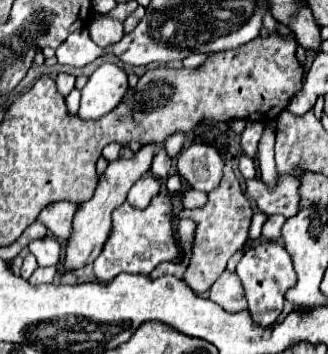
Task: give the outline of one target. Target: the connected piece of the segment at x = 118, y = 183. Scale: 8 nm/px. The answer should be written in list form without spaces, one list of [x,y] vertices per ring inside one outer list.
[[[147,143],[147,145],[141,145],[141,149],[131,159],[117,159],[117,161],[109,163],[107,171],[103,173],[103,177],[97,185],[93,199],[83,203],[75,213],[73,235],[71,235],[71,239],[67,241],[67,247],[65,247],[63,271],[73,271],[73,269],[79,269],[79,267],[85,267],[87,263],[93,263],[99,257],[99,253],[103,251],[103,243],[107,243],[107,239],[111,235],[111,215],[113,215],[115,207],[125,203],[127,193],[133,187],[133,183],[137,183],[149,171],[151,159],[155,157],[155,149],[157,149],[155,143]]]

